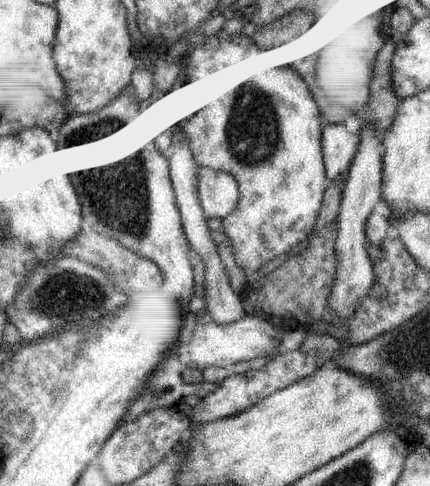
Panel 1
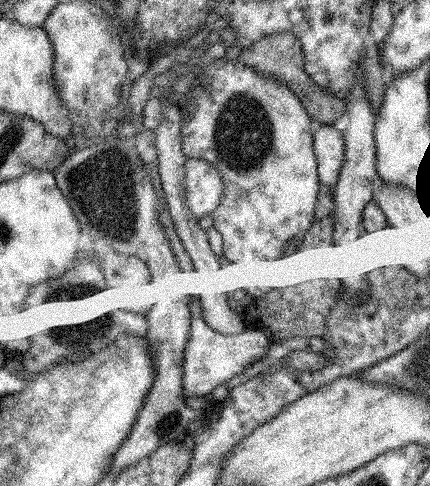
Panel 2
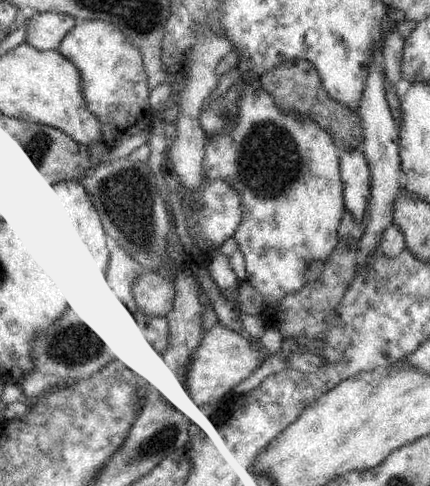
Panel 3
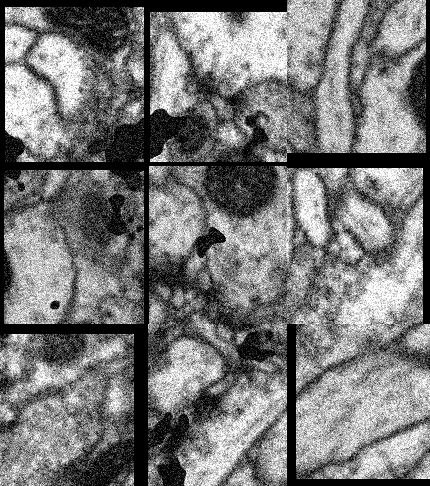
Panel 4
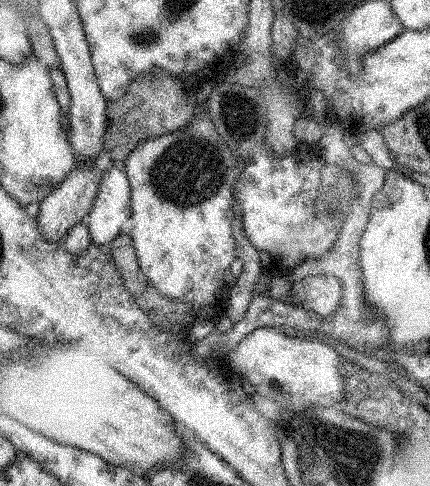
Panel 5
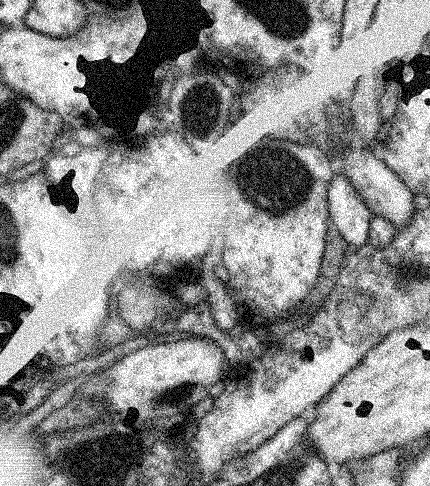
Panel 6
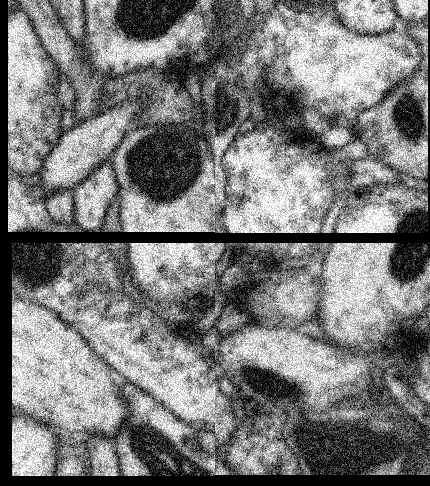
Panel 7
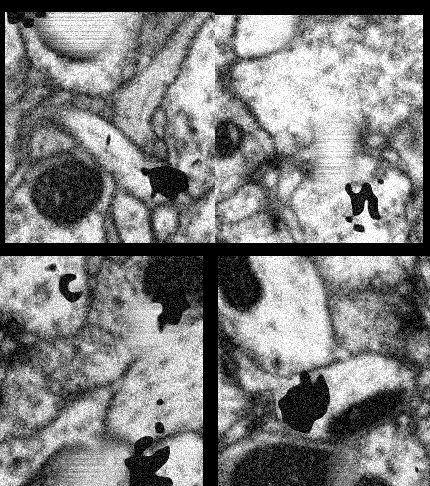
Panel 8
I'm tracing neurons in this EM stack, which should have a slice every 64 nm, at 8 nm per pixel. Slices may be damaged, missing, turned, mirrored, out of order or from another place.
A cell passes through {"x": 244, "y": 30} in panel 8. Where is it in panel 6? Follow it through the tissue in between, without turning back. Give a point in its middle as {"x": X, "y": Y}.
{"x": 56, "y": 11}

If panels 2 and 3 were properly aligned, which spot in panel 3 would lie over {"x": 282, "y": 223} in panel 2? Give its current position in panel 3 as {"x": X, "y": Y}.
{"x": 304, "y": 244}

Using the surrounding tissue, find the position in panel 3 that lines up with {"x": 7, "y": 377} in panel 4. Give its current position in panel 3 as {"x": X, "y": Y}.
{"x": 24, "y": 377}

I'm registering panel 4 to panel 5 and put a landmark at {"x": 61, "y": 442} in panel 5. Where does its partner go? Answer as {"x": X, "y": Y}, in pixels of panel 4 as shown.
{"x": 396, "y": 433}

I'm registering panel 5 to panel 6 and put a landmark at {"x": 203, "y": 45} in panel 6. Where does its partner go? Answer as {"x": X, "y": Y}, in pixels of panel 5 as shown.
{"x": 232, "y": 57}

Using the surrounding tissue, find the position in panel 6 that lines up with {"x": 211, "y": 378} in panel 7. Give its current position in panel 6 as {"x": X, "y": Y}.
{"x": 235, "y": 396}

